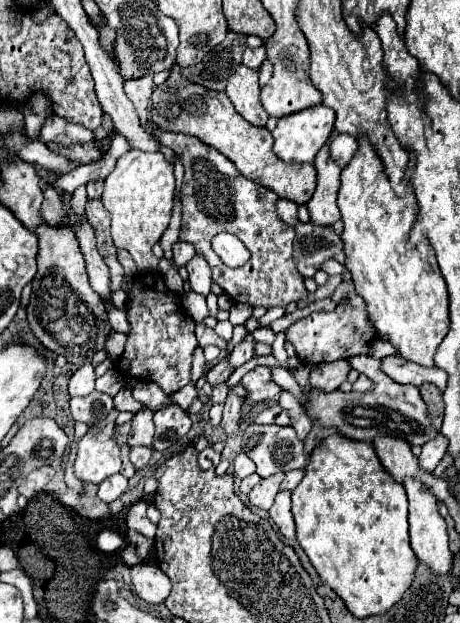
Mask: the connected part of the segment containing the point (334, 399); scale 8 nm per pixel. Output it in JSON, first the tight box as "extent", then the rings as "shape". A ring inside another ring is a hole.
{"extent":[305,355,437,445],"shape":[[[355,355],[349,359],[351,367],[359,373],[365,373],[373,381],[373,391],[367,393],[343,393],[343,391],[309,391],[309,403],[305,405],[307,415],[317,417],[321,425],[335,425],[337,431],[355,441],[369,441],[375,437],[397,437],[405,439],[409,445],[425,445],[437,437],[437,429],[431,425],[427,415],[427,403],[423,401],[415,385],[395,383],[379,369],[379,359],[369,355]]]}

